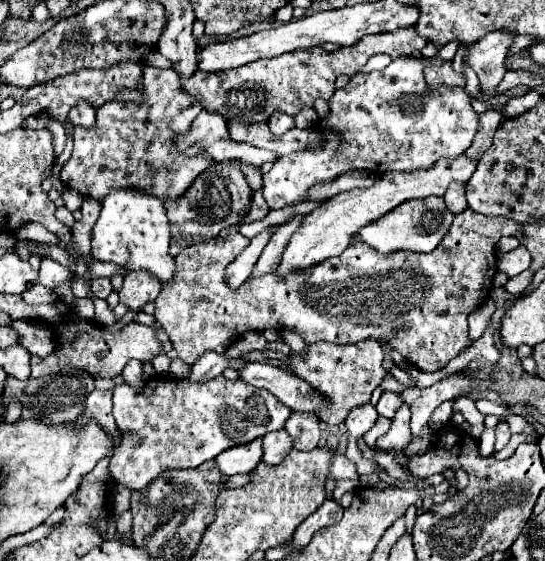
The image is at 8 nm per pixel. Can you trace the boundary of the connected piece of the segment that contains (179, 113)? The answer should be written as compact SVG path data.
M145 67L143 69L143 97L145 97L145 101L141 105L131 103L131 101L105 103L103 107L97 109L97 125L93 129L75 127L75 135L73 135L75 147L73 147L71 159L61 169L61 181L67 187L71 187L71 189L79 191L83 197L95 199L99 203L105 199L105 195L113 187L141 189L145 193L153 193L153 197L159 197L161 201L167 201L167 199L181 197L185 193L185 189L189 189L189 185L213 163L213 159L207 155L185 157L185 155L177 153L177 149L173 145L173 137L179 133L187 133L189 125L193 123L197 113L201 113L201 109L203 109L201 103L193 95L189 95L189 93L185 93L185 89L181 89L179 75L173 73L173 69Z

